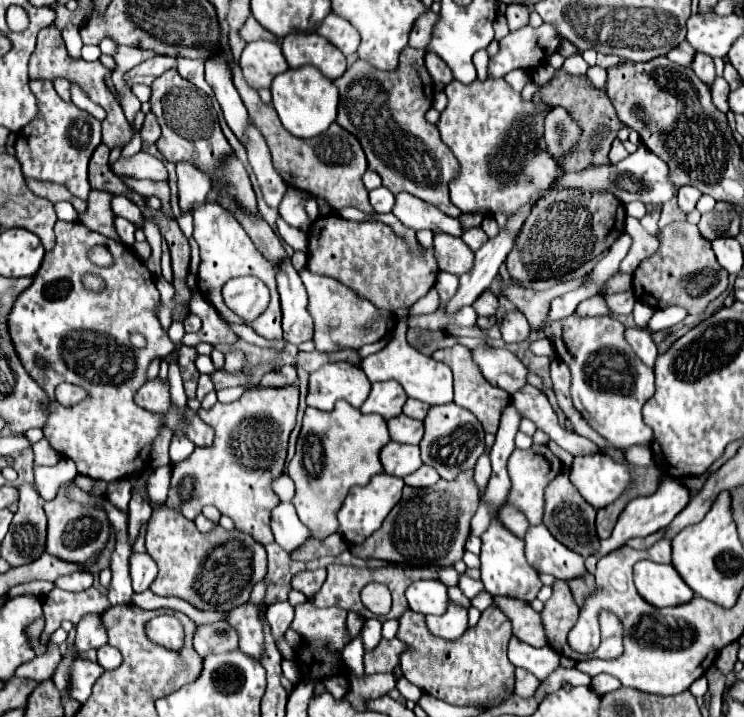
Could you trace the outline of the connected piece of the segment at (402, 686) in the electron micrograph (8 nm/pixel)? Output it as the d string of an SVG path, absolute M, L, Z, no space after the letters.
M400 678L396 688L400 690L400 694L402 694L406 700L418 700L418 698L422 696L422 690L420 690L418 686L414 686L414 684L406 682L406 678Z

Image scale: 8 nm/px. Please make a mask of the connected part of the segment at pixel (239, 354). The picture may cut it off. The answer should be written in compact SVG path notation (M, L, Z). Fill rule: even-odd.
M230 350L224 356L226 356L226 364L224 364L226 372L236 372L246 364L246 354L242 350Z

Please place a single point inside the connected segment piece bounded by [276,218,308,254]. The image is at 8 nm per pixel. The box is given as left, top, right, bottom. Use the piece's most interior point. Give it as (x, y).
(298, 241)

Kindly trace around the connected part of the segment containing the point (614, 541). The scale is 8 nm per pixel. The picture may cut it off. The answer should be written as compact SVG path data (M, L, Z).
M666 476L666 478L660 482L660 486L658 486L658 490L656 490L654 494L634 498L634 500L630 500L630 502L626 504L624 512L622 512L620 518L618 518L618 524L616 524L612 536L610 536L608 540L602 540L602 542L600 542L600 554L604 556L604 554L608 554L608 552L612 552L612 550L616 550L616 548L620 548L620 546L624 546L630 538L644 538L644 536L654 534L654 532L660 530L660 528L666 528L666 526L674 520L674 516L680 514L680 512L686 508L688 500L690 500L690 498L688 498L688 488L682 486L682 484L676 484L670 476Z

